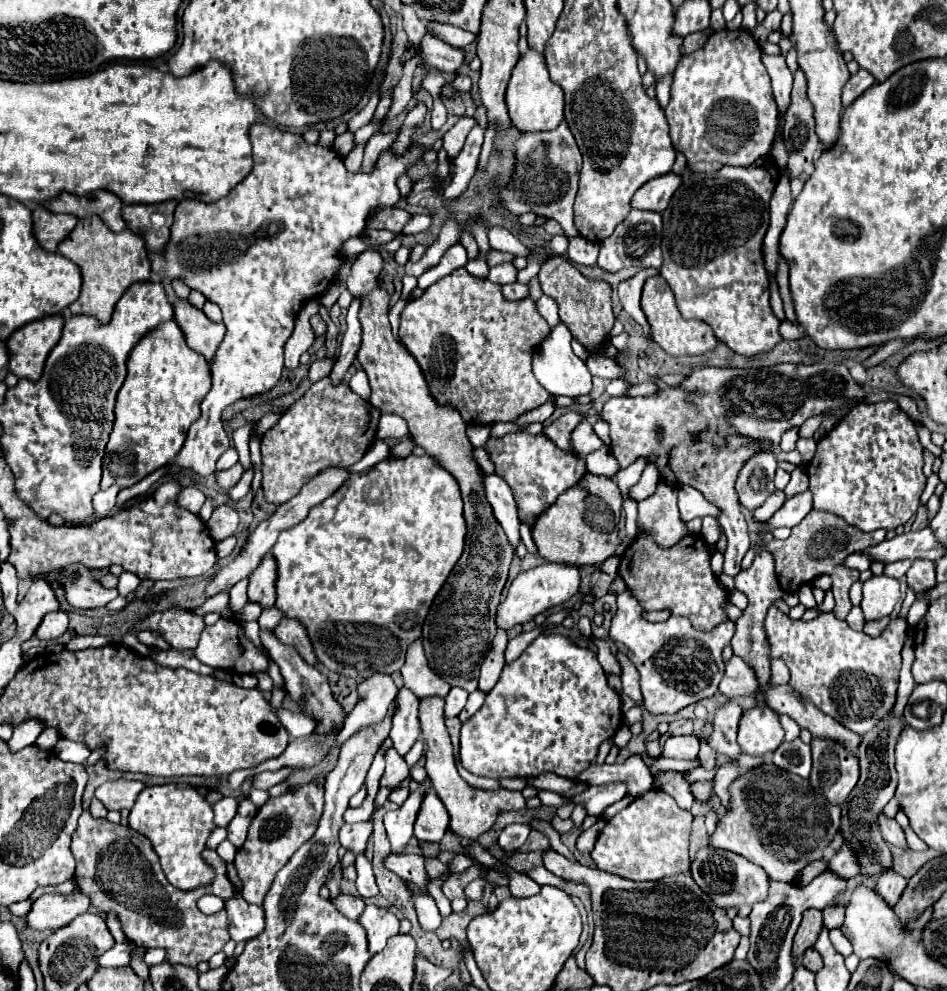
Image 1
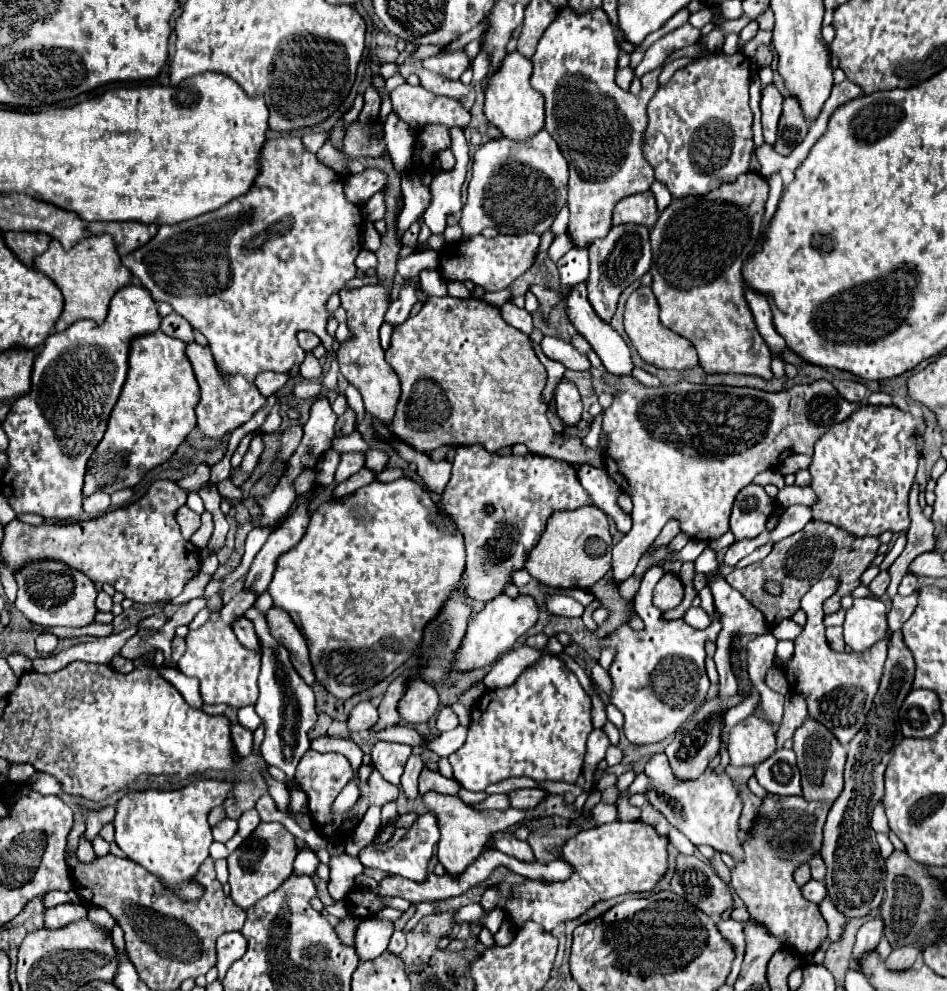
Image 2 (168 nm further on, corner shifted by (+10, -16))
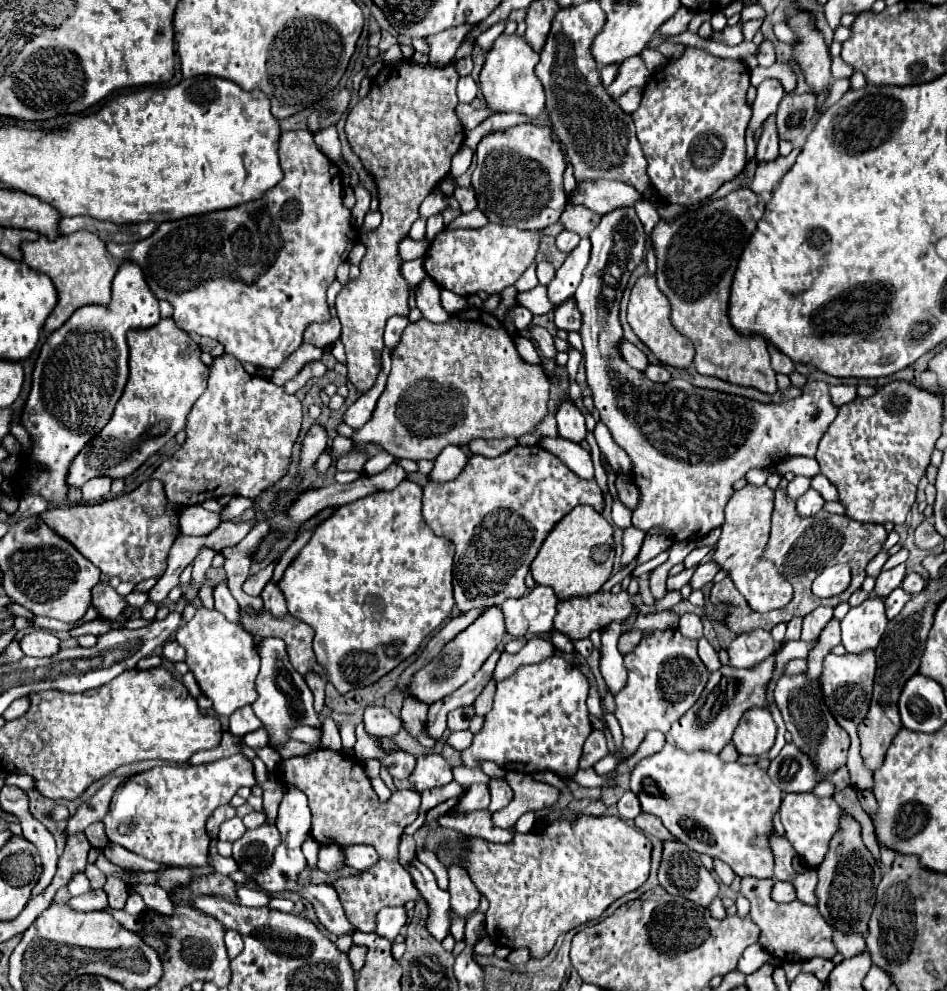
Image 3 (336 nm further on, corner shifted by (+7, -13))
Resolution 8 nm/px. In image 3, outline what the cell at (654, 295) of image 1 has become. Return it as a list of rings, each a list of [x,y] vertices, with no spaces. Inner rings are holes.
[[[644,275],[636,281],[630,293],[630,303],[628,303],[628,323],[632,331],[638,335],[638,339],[666,365],[672,367],[688,367],[694,361],[694,347],[692,341],[688,341],[684,335],[680,335],[672,323],[670,323],[670,307],[668,299],[660,293],[656,285],[654,275]]]

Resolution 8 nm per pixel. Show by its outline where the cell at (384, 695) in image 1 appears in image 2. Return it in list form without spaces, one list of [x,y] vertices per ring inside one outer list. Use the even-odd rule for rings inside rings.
[[[361,702],[351,710],[351,718],[349,718],[349,730],[351,732],[359,732],[359,730],[369,730],[371,726],[375,726],[375,722],[379,720],[377,708],[371,702]]]

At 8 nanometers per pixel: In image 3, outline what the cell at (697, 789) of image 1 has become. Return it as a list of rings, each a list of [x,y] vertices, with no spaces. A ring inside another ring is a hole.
[[[664,745],[658,753],[642,759],[632,775],[630,789],[638,795],[642,811],[656,815],[662,823],[676,835],[684,845],[694,849],[696,853],[708,853],[710,857],[720,857],[726,861],[734,873],[740,877],[772,877],[772,853],[768,847],[768,837],[774,833],[772,817],[782,801],[782,791],[768,779],[766,771],[756,765],[740,765],[740,763],[724,763],[718,755],[708,753],[684,753],[672,745]]]

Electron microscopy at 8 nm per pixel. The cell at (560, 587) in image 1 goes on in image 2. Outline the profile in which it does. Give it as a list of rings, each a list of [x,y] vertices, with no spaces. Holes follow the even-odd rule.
[[[507,594],[497,596],[495,600],[485,604],[485,608],[479,614],[471,616],[467,624],[465,640],[461,642],[461,648],[453,654],[453,668],[463,674],[463,672],[471,672],[487,664],[493,664],[501,654],[513,648],[515,640],[521,634],[525,634],[535,624],[539,612],[541,608],[531,596],[517,596],[517,598],[509,598]]]

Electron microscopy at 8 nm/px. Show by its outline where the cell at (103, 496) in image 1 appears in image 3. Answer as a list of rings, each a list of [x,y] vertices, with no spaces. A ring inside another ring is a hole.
[[[96,477],[96,479],[92,479],[90,483],[86,483],[86,485],[82,487],[82,497],[84,497],[88,503],[98,503],[98,501],[106,499],[106,495],[110,493],[110,483],[112,483],[112,479]]]

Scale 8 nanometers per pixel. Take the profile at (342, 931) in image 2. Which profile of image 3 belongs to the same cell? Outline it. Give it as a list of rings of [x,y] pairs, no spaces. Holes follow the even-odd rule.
[[[352,945],[350,947],[350,951],[348,951],[348,957],[350,957],[350,961],[352,961],[352,967],[354,967],[354,971],[360,971],[360,967],[364,965],[364,957],[366,957],[366,947],[362,947],[362,945]]]

